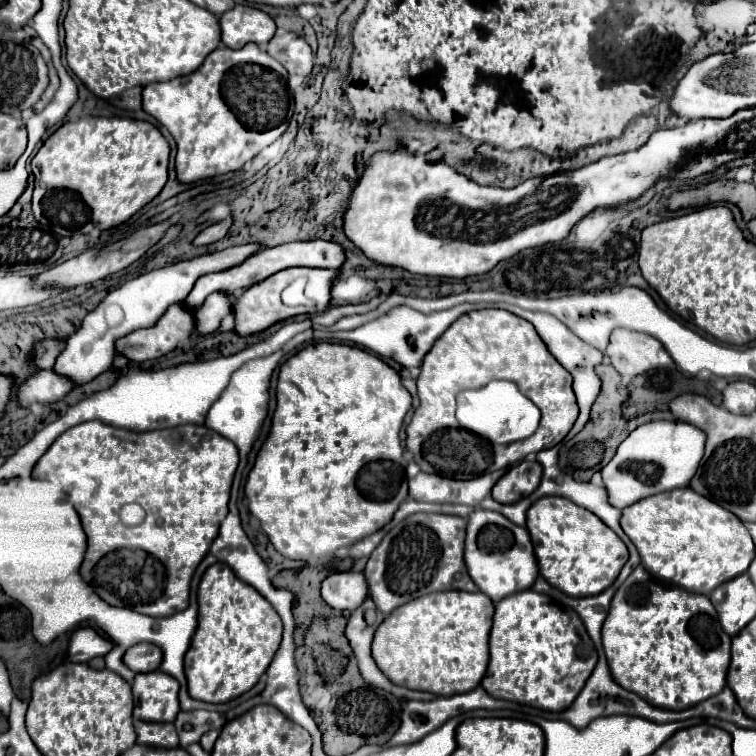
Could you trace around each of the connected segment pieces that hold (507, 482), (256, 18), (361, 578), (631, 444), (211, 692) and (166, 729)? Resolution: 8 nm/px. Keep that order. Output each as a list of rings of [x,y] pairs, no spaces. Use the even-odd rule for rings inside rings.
[[[521,461],[511,467],[493,487],[493,499],[499,503],[515,503],[533,493],[541,481],[541,465],[537,461]]]
[[[235,5],[231,11],[219,17],[221,23],[221,41],[227,47],[239,49],[247,43],[265,45],[275,35],[275,21],[261,9]]]
[[[333,573],[321,583],[323,601],[337,611],[355,611],[367,599],[367,595],[369,585],[363,573]]]
[[[651,421],[637,427],[615,451],[613,459],[601,469],[607,489],[607,501],[625,509],[635,501],[651,497],[661,491],[671,491],[689,485],[689,477],[697,471],[701,453],[705,449],[705,433],[683,421]]]
[[[215,563],[205,571],[197,599],[199,625],[185,653],[189,695],[207,703],[223,703],[243,695],[259,681],[279,649],[283,625],[265,597],[239,581],[225,563]]]
[[[135,721],[135,729],[137,729],[137,743],[141,745],[165,747],[165,749],[173,749],[179,745],[179,737],[173,723]]]

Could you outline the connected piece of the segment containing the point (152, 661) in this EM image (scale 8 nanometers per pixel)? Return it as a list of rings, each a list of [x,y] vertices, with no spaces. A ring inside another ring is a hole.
[[[139,643],[123,655],[123,663],[133,671],[133,673],[147,673],[155,671],[161,665],[161,649],[151,643]]]

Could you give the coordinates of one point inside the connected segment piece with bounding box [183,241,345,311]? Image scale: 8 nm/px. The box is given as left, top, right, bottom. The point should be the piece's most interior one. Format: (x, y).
(259, 266)

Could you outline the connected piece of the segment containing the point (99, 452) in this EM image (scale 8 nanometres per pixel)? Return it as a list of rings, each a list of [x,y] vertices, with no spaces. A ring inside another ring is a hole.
[[[87,421],[87,423],[81,423],[77,427],[67,429],[61,437],[57,437],[57,441],[37,461],[37,465],[33,469],[33,479],[55,475],[61,483],[65,483],[67,493],[73,499],[73,505],[79,513],[83,531],[87,535],[87,551],[85,551],[83,563],[79,567],[79,573],[81,573],[83,581],[105,603],[109,603],[113,607],[125,607],[125,609],[131,609],[131,611],[137,611],[137,613],[143,613],[143,615],[151,615],[151,617],[169,617],[173,613],[183,611],[189,605],[191,577],[193,577],[197,565],[201,563],[201,559],[207,555],[207,551],[213,543],[213,537],[217,537],[217,529],[221,527],[221,521],[227,517],[229,491],[231,491],[231,481],[233,481],[233,473],[237,469],[237,463],[239,463],[237,447],[229,439],[225,439],[223,435],[211,431],[205,425],[179,425],[179,427],[169,427],[169,429],[135,433],[135,431],[129,431],[129,429],[119,429],[119,427],[105,425],[101,421]]]

